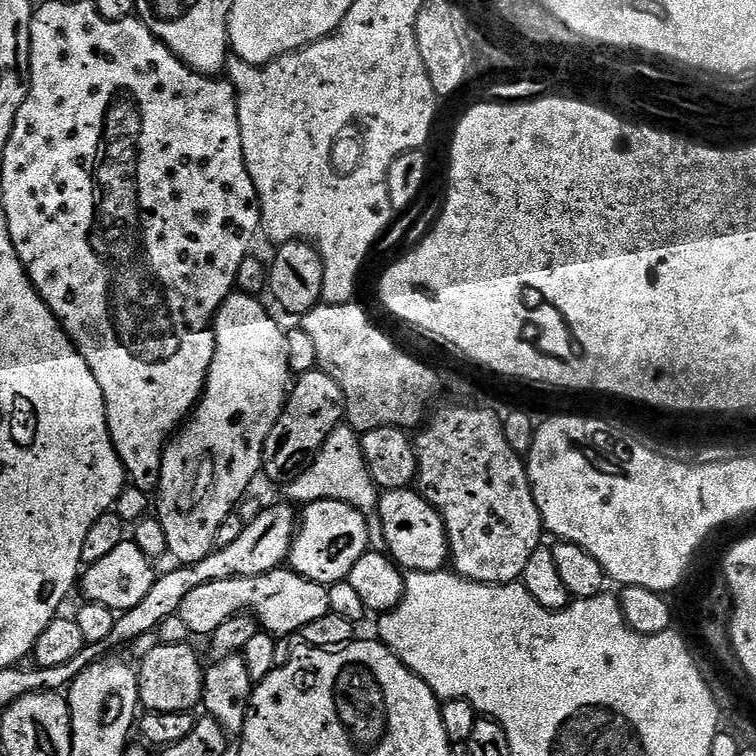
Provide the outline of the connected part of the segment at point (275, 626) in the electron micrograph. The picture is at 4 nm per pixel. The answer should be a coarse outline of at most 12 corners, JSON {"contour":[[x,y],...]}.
{"contour":[[281,566],[206,582],[178,615],[193,637],[231,616],[295,637],[327,616],[328,589]]}

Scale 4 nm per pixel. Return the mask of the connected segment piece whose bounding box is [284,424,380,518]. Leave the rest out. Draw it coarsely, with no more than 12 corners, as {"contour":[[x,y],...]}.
{"contour":[[341,424],[298,478],[291,503],[346,501],[364,516],[379,493],[359,433]]}

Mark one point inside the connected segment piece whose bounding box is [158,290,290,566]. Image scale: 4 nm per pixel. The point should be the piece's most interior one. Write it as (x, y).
(209, 463)

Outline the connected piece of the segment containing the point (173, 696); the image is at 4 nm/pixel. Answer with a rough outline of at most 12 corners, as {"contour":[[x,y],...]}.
{"contour":[[191,643],[154,646],[138,664],[140,708],[201,707],[205,665]]}

